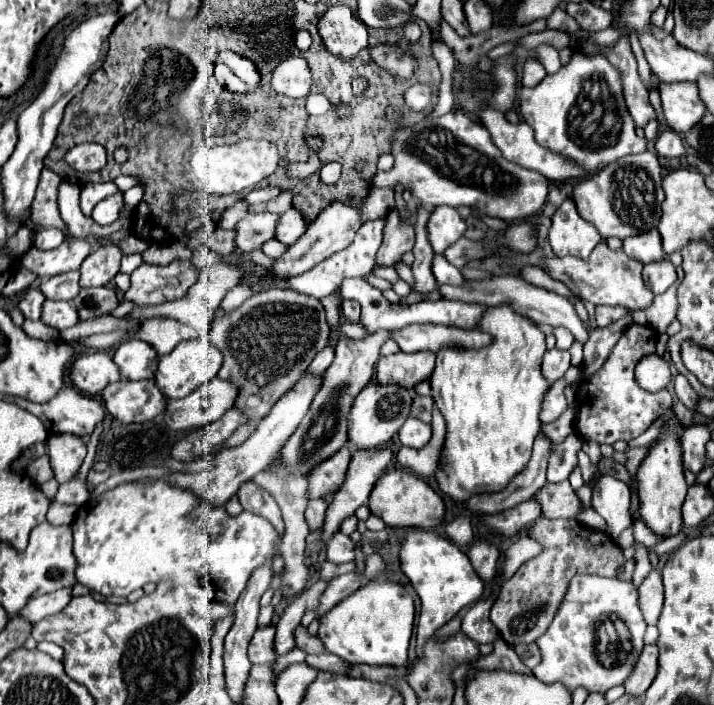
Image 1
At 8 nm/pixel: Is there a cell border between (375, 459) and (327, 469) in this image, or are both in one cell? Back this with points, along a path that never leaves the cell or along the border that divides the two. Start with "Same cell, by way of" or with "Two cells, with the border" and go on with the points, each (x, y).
Two cells, with the border (330, 497), (338, 491), (338, 488), (341, 488), (341, 485), (344, 483), (344, 480), (346, 479), (349, 463), (351, 462), (352, 450)

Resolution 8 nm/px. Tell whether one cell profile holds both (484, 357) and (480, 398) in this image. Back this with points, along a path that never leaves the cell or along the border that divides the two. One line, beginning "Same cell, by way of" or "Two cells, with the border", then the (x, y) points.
Same cell, by way of (483, 378)

